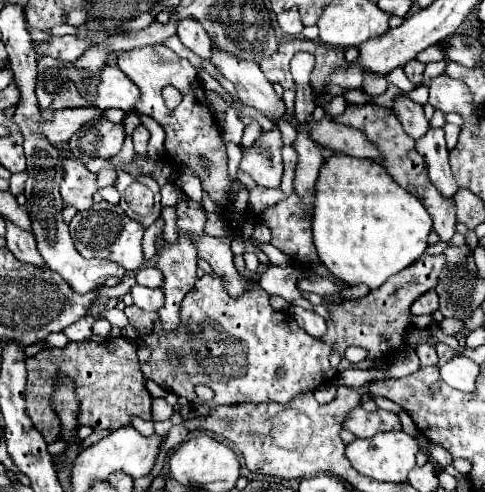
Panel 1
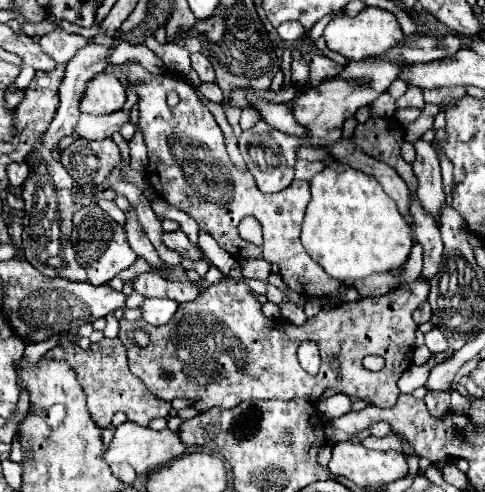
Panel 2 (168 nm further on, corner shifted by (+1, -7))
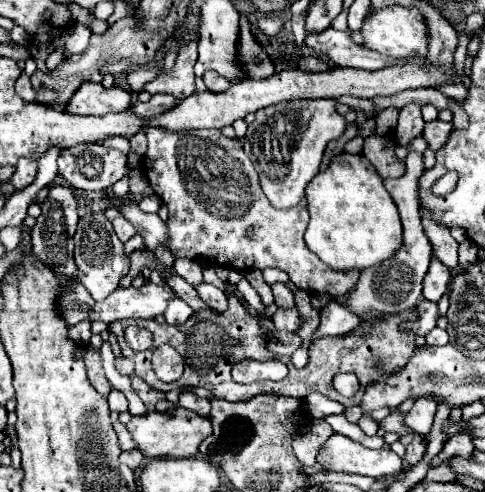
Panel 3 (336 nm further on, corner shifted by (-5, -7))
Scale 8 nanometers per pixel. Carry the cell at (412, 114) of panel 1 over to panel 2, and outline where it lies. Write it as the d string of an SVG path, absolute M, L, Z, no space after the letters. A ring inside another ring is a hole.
M416 140L416 160L412 162L414 176L418 178L416 198L420 200L422 208L436 218L440 224L440 212L446 202L446 194L442 188L442 176L440 176L440 158L434 152L430 142Z

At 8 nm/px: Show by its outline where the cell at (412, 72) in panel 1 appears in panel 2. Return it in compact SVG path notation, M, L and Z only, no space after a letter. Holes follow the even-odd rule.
M408 88L406 94L396 100L396 106L398 106L398 108L424 108L422 90L418 90L418 88Z

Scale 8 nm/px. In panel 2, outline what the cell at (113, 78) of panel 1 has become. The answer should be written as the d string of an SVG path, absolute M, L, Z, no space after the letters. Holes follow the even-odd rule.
M104 72L94 76L86 84L80 100L80 112L104 116L122 110L124 102L126 102L126 88L116 76Z

